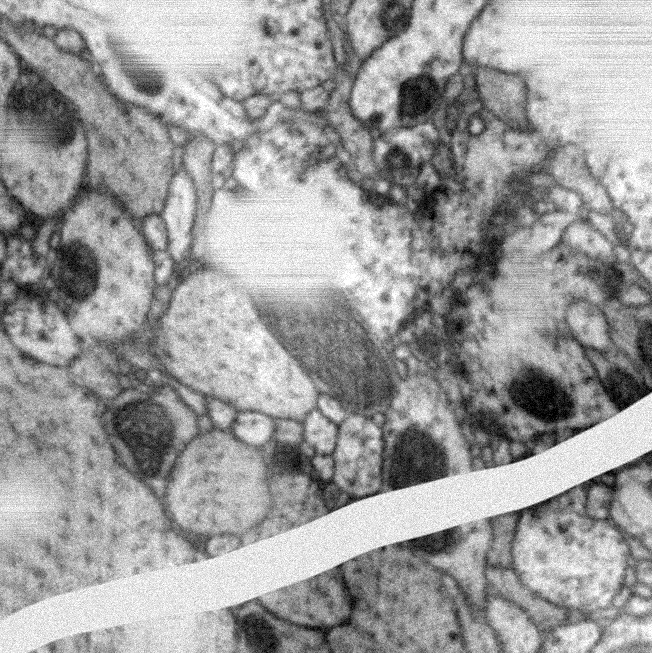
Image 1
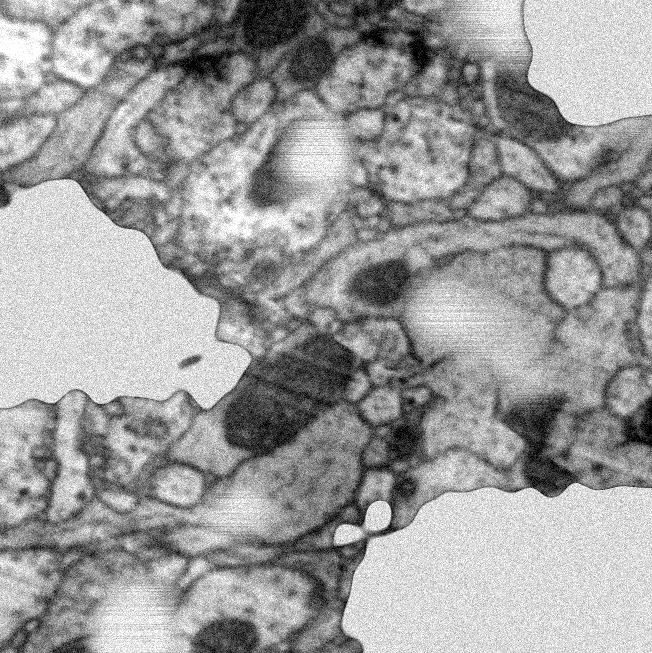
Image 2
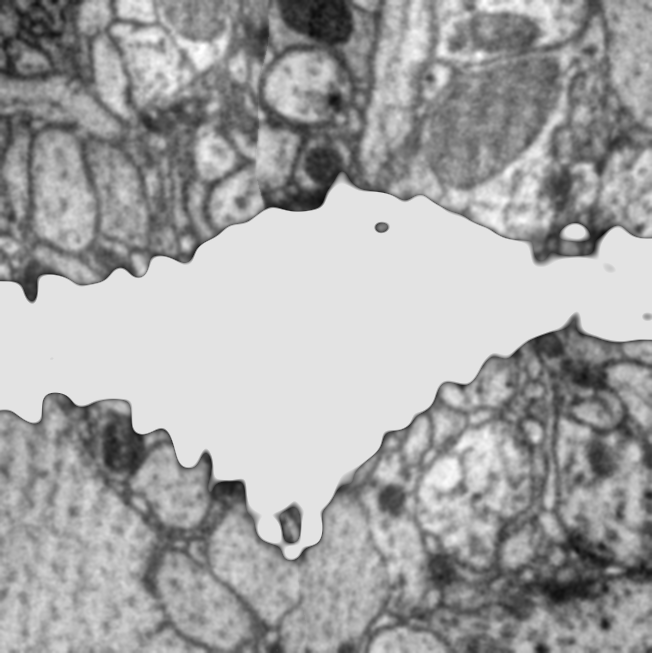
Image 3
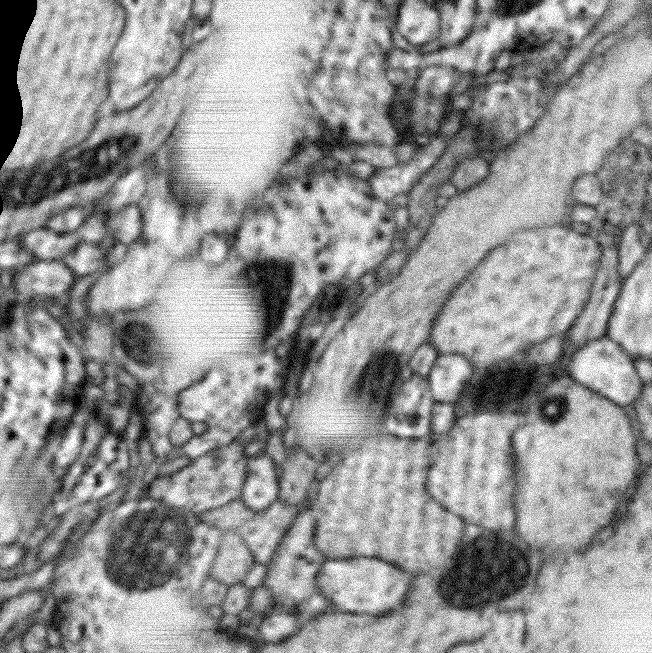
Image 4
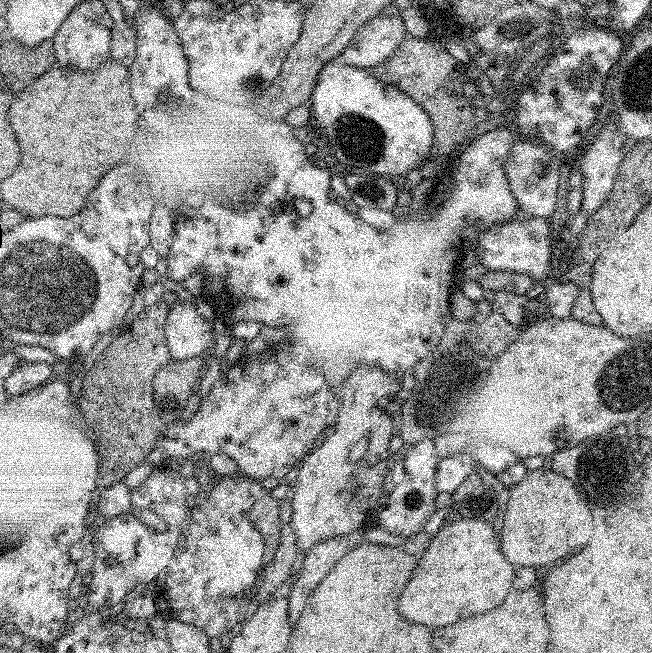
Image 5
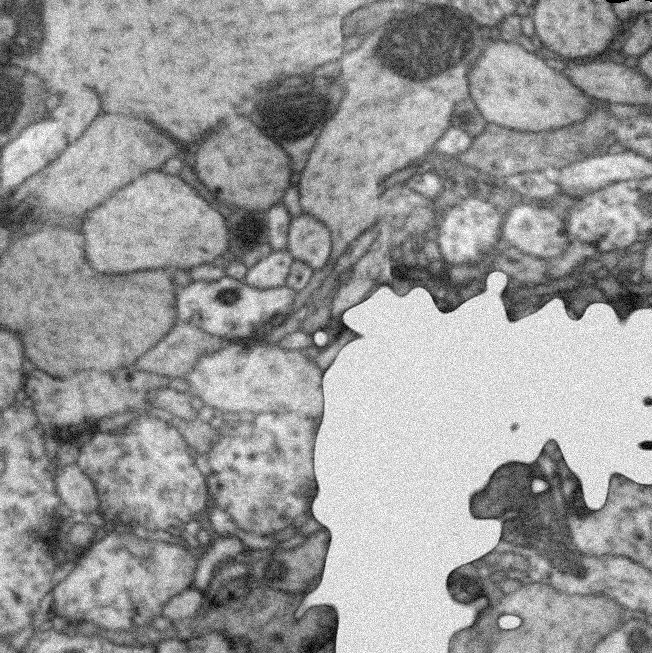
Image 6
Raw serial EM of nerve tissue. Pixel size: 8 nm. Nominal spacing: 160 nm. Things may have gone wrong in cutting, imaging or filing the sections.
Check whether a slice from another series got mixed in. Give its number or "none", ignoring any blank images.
none

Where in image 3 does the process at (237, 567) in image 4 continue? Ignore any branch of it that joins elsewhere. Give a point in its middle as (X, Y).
(518, 550)

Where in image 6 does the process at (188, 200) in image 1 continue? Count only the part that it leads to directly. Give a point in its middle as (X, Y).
(586, 177)

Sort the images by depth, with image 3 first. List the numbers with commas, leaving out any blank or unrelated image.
3, 6, 5, 1, 2, 4

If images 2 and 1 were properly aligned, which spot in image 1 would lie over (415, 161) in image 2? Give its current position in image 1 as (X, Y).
(563, 549)

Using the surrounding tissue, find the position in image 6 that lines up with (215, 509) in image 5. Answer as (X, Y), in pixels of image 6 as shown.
(175, 507)

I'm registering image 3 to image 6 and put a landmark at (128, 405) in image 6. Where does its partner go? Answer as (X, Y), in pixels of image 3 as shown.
(414, 510)

